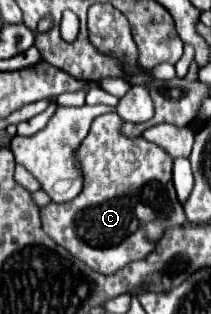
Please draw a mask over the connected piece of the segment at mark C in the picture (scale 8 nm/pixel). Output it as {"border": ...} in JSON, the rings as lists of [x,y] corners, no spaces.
{"border":[[[116,113],[100,115],[90,127],[88,137],[78,149],[80,165],[84,171],[84,189],[78,197],[68,203],[50,203],[40,209],[42,229],[62,247],[66,247],[74,257],[84,261],[98,273],[112,275],[124,265],[146,257],[156,241],[164,235],[166,229],[186,223],[182,203],[176,197],[172,185],[172,157],[162,151],[158,145],[144,141],[142,137],[128,139],[120,129],[124,121]]]}

